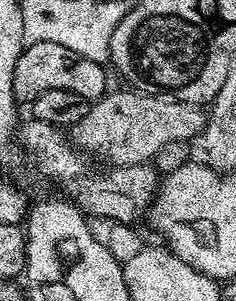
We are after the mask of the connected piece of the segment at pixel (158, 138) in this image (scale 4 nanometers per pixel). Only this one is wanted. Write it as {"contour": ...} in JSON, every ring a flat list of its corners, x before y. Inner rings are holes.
{"contour":[[124,88,105,93,104,97,97,98,89,105,86,116,78,120,76,126,71,127,70,142,77,151,85,150,88,154,97,154,108,162,113,162,116,168,131,168,155,159,158,148,174,142,188,142,192,137,203,135,206,125,206,114,203,109,197,108,191,102,183,102,170,94,163,92,141,92,136,88]]}

